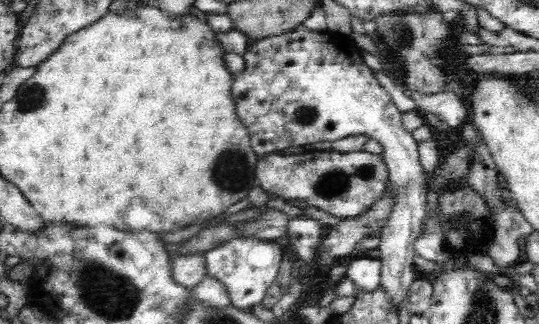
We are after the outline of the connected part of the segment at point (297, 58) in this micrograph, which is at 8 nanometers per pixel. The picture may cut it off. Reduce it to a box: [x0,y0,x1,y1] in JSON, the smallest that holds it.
[230,24,426,308]

